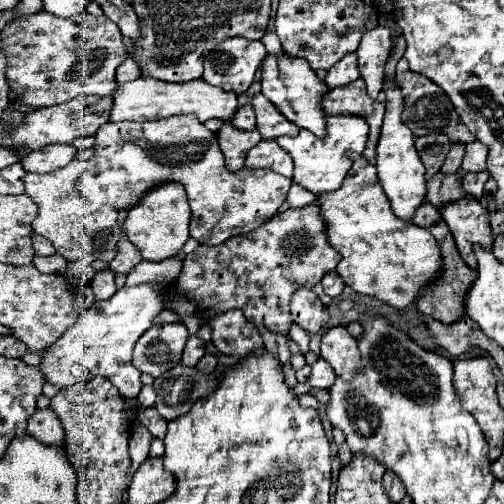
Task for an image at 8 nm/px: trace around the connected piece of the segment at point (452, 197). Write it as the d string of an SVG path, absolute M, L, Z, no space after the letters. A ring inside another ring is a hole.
M434 175L432 181L428 181L428 195L426 199L442 209L444 203L454 203L456 199L462 197L462 187L460 187L460 179L456 175Z

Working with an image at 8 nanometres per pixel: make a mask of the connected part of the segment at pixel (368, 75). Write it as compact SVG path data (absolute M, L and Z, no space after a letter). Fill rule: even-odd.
M376 27L366 31L358 47L358 69L366 83L366 91L372 99L378 97L384 85L384 65L392 51L392 37L388 27Z

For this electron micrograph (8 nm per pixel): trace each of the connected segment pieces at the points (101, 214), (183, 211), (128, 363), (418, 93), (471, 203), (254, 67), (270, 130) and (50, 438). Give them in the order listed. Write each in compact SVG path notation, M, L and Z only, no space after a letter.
M74 159L70 165L52 173L28 173L24 179L26 195L38 205L38 217L32 223L34 233L46 237L54 245L56 253L68 261L76 261L88 253L114 249L122 235L122 229L118 227L118 211L114 211L110 205L102 205L98 211L90 211L86 199L74 191L74 183L82 173L82 165L82 161Z
M164 183L164 187L144 195L140 203L128 211L122 229L128 241L140 251L142 259L164 261L176 257L178 251L188 241L188 223L190 223L190 207L186 203L186 193L182 191L182 185Z
M146 283L146 285L138 285L138 287L122 287L110 299L96 301L90 309L86 309L78 317L78 321L56 343L52 343L46 349L46 353L42 355L42 361L40 361L40 371L42 371L44 379L48 383L52 383L54 387L64 389L64 387L70 387L70 385L76 385L82 381L90 381L96 375L102 375L102 377L108 377L126 399L136 399L142 389L142 383L140 383L142 373L132 365L132 347L140 339L140 335L144 335L144 331L152 325L152 319L162 311L162 303L164 303L162 297L164 297L166 285L168 283L162 283L162 285Z
M398 61L396 67L396 85L402 91L404 97L404 111L402 111L402 121L406 123L406 127L416 135L428 135L428 133L444 133L452 143L472 143L474 135L468 131L468 127L458 119L458 113L454 111L448 95L428 77L418 75L414 71L408 69L406 61Z
M460 199L454 205L446 205L442 209L442 217L454 235L462 259L472 257L474 243L486 251L492 249L494 239L488 223L488 213L476 199Z
M226 39L204 61L204 79L226 91L244 93L266 57L262 41Z
M258 93L254 99L254 111L256 111L256 127L262 133L264 139L276 139L282 135L298 135L298 127L290 123L272 101L268 101L262 93Z
M50 409L36 411L30 417L28 433L44 445L62 445L64 443L64 429L60 425L60 419L54 417L54 413Z

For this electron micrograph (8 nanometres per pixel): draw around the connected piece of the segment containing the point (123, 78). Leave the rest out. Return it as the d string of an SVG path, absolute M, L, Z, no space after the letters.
M132 57L126 59L126 63L122 63L122 67L118 67L116 71L116 81L122 85L122 83L128 83L128 81L134 81L140 77L140 67L136 65L136 61Z

